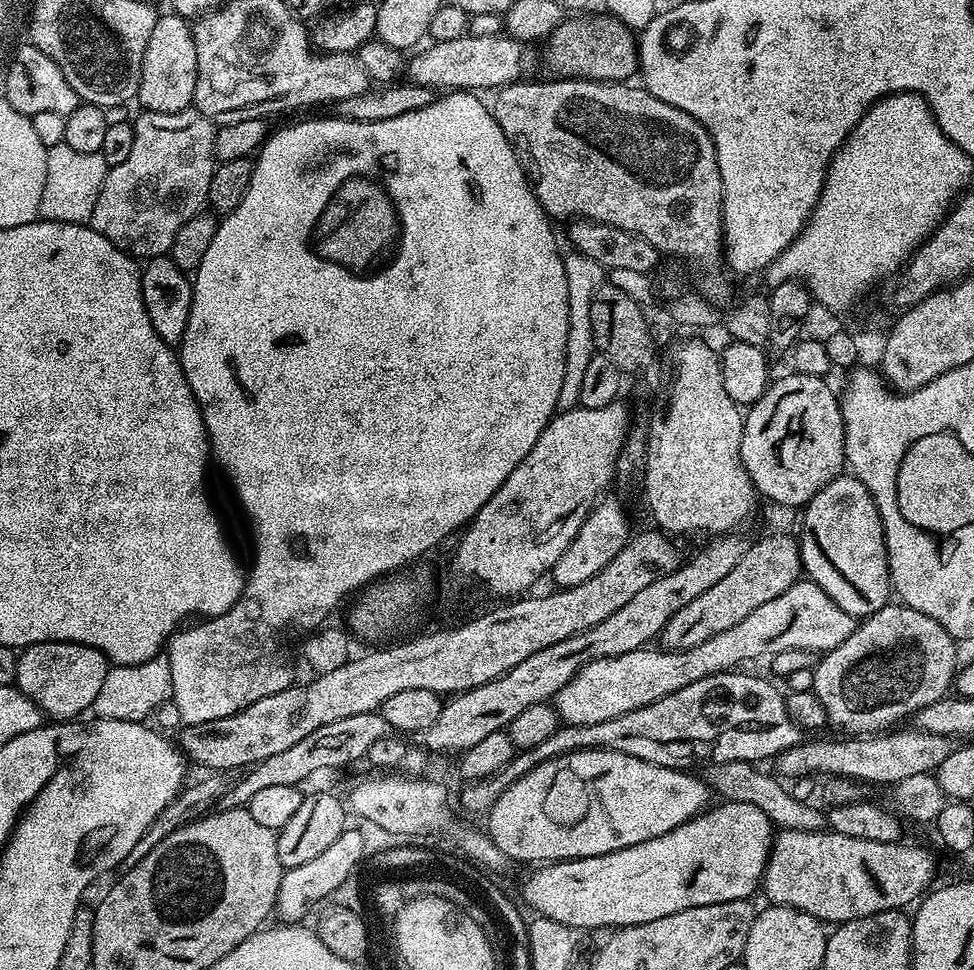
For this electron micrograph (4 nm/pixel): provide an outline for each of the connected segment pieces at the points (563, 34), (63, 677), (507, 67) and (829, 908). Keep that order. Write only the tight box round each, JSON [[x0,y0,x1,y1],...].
[[546,14,638,82],[15,640,110,722],[406,34,532,93],[762,830,936,926]]

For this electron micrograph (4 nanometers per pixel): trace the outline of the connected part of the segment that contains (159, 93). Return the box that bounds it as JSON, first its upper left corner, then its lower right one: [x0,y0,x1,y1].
[137,12,198,113]

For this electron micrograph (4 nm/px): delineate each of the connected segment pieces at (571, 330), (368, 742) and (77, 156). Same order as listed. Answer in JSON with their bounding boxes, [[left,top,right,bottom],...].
[[557,250,606,409],[218,711,390,809],[39,143,109,224]]

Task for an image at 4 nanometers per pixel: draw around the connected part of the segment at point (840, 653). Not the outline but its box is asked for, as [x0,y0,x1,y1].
[812,602,958,734]

